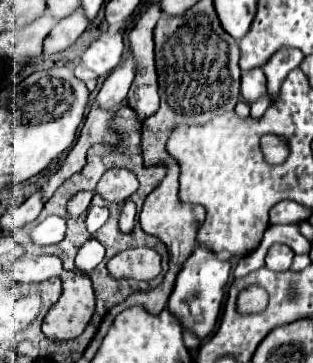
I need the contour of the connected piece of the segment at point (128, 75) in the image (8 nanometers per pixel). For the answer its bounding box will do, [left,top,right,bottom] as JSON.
[97,52,137,108]

